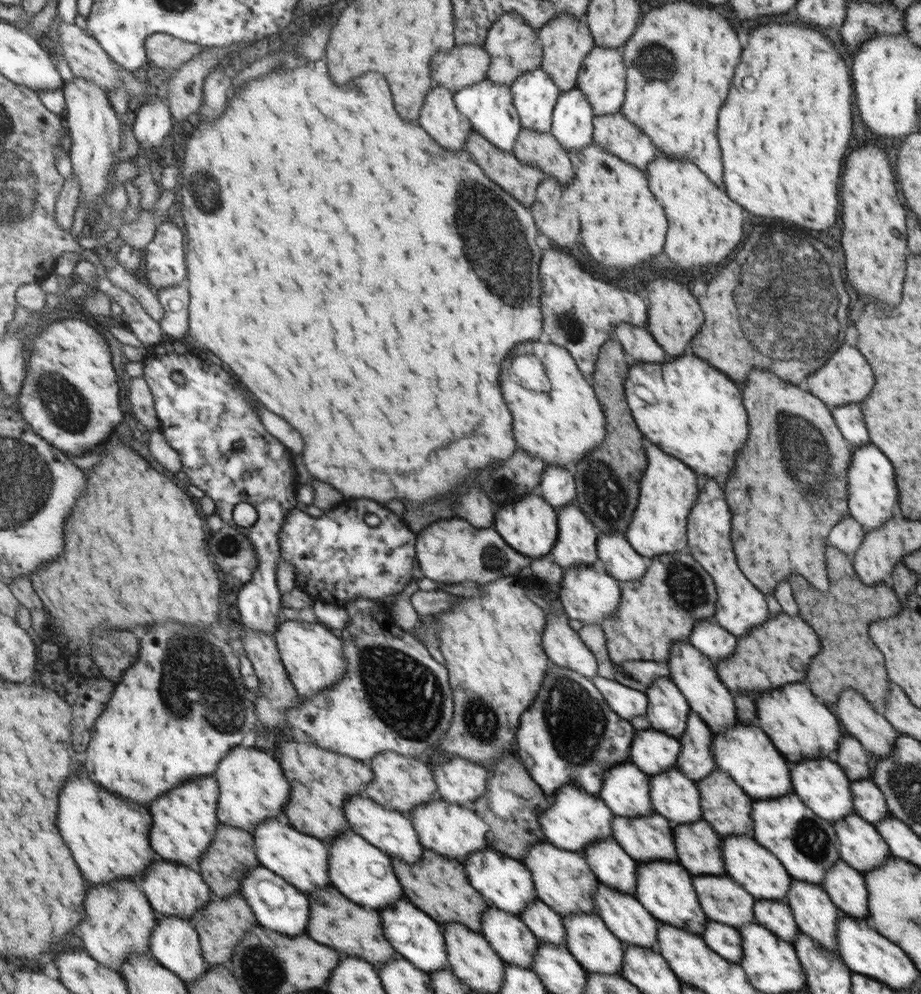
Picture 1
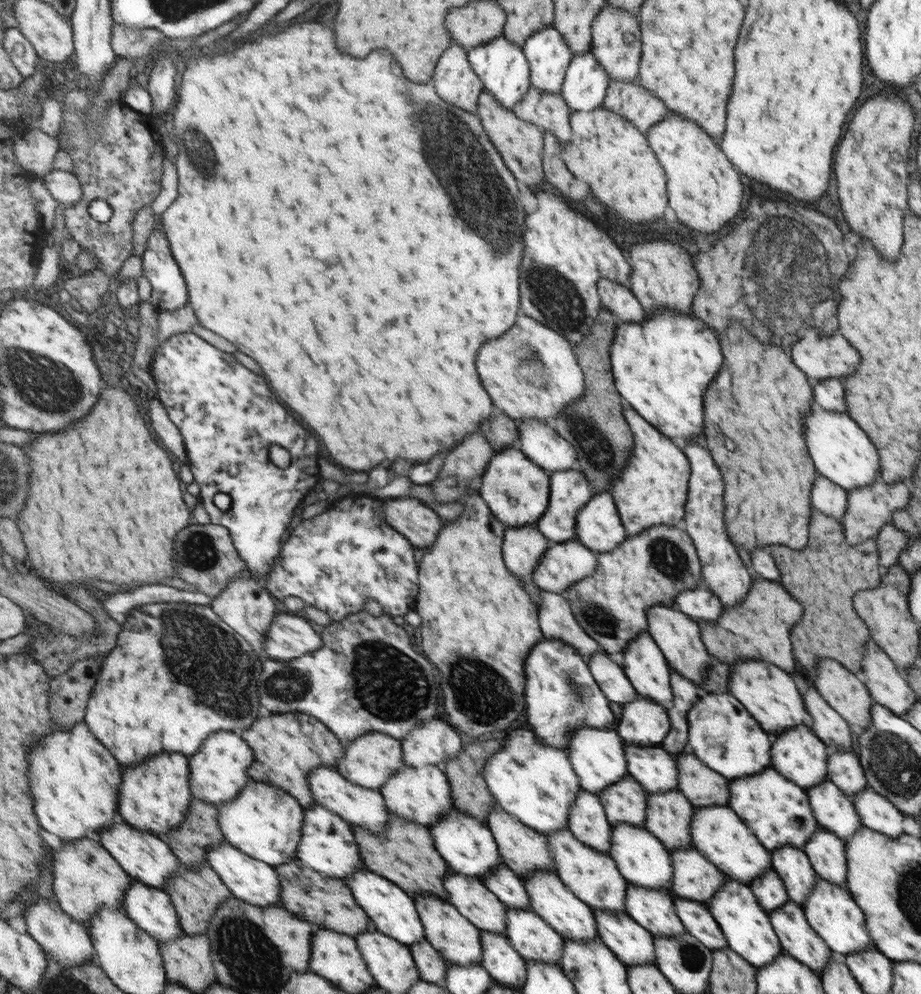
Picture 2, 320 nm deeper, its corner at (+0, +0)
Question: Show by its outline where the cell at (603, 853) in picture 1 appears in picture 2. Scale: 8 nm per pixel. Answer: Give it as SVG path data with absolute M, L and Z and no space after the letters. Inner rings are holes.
M582 789L568 812L568 829L578 841L607 853L611 844L611 825L597 794Z

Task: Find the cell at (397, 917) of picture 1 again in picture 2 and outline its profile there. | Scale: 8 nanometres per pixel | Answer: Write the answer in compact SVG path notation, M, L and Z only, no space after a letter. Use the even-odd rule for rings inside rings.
M369 870L354 872L345 881L349 888L352 888L357 902L365 909L365 912L368 912L376 930L409 946L426 939L425 927L417 910L416 901L400 885Z

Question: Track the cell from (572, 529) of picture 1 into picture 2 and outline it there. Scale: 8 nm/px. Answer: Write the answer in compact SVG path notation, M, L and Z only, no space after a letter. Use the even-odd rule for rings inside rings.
M567 469L552 472L549 477L551 494L548 496L548 508L535 526L551 544L577 540L577 510L591 496L583 473Z

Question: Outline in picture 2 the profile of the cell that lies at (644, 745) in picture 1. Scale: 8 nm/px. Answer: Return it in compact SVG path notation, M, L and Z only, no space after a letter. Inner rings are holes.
M637 695L620 707L622 718L617 720L615 731L623 738L624 745L656 746L671 730L666 710L644 696Z

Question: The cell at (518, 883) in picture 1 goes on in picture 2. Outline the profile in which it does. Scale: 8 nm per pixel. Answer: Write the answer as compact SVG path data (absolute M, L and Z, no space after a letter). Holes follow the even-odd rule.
M453 809L448 815L442 816L432 824L430 831L436 841L436 849L448 861L452 871L484 882L489 871L499 863L503 863L488 825L467 812Z

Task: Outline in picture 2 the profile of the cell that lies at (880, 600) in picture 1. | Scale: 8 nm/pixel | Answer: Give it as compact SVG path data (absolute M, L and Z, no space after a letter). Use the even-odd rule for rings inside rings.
M812 510L809 520L809 548L789 549L789 546L767 546L771 558L775 560L775 566L781 570L781 582L797 600L803 604L803 614L793 626L793 653L797 662L803 664L806 669L816 668L819 660L829 657L844 665L846 669L857 672L863 666L863 653L865 644L870 641L868 624L861 620L852 604L852 596L861 589L872 589L881 583L881 576L886 570L880 563L880 552L877 549L877 540L863 540L857 546L849 545L845 540L845 528L841 520L833 520L825 513Z

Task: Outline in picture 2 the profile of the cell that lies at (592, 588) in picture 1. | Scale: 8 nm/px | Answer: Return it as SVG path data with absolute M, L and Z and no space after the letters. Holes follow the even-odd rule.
M578 540L549 543L533 572L533 583L539 589L563 595L567 587L591 576L596 564L595 553Z

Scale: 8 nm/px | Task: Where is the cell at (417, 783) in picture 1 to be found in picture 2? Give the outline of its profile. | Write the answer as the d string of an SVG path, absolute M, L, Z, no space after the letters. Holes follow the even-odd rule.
M371 731L358 736L353 742L345 744L345 754L335 766L340 773L354 784L364 788L379 790L383 788L400 768L407 766L404 759L402 741L389 733Z

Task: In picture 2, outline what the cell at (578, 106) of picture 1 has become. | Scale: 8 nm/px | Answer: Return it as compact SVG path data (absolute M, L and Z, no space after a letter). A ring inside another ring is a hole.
M585 51L579 56L572 56L571 63L568 65L567 74L564 75L563 86L560 87L560 96L570 108L570 114L573 111L592 111L595 107L601 106L604 101L605 92L607 92L609 76L597 60L593 58L591 51Z

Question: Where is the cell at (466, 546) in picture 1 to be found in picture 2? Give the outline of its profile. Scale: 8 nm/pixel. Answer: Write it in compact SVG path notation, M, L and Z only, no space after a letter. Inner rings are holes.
M413 497L383 500L383 512L385 520L399 532L405 532L404 536L409 536L409 540L419 548L431 546L437 540L441 526L445 526L441 524L445 520L440 514Z

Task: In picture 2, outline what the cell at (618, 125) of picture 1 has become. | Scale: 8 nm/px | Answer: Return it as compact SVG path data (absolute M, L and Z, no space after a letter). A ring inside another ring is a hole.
M613 79L612 82L608 83L607 92L605 92L604 101L601 106L627 119L644 135L651 125L663 120L663 117L668 113L666 104L661 104L661 100L657 100L653 96L653 92L647 92L636 81L626 83Z

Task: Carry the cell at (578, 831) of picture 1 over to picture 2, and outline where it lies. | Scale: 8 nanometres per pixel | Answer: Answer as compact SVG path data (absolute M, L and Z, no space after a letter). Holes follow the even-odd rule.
M527 724L501 739L500 749L484 766L484 777L494 801L521 824L545 835L568 828L568 812L581 790L580 782L567 752L543 744Z

